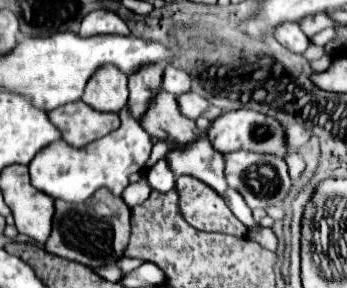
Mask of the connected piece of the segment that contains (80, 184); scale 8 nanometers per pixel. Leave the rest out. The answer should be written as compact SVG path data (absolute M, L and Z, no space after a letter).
M123 108L119 116L121 128L103 136L97 142L91 142L83 148L73 148L65 140L57 140L49 148L37 152L37 156L29 164L31 184L41 192L71 204L81 204L89 200L99 188L107 188L113 196L121 196L121 192L129 186L129 176L135 172L143 172L151 156L153 140L141 128L141 124L135 124L135 120L127 116L127 108Z

